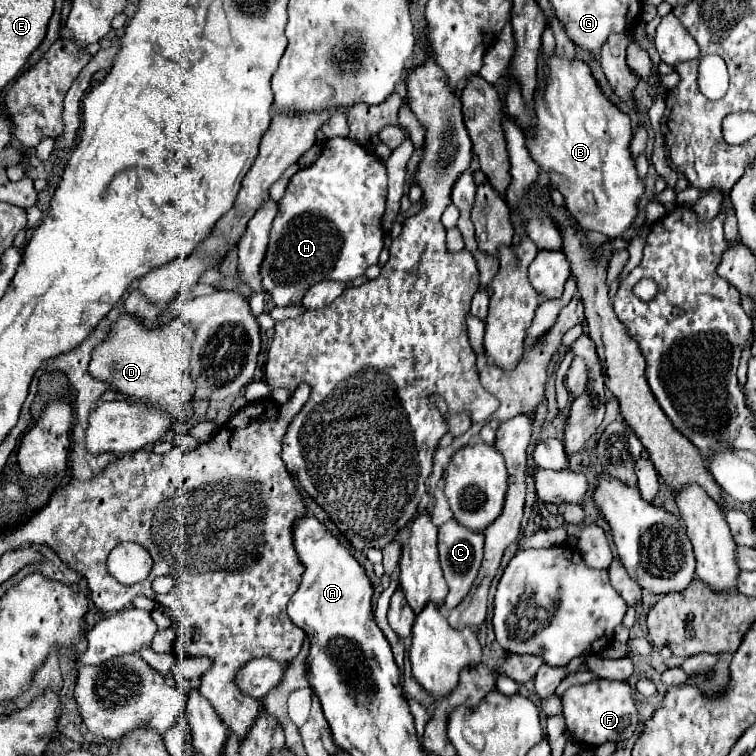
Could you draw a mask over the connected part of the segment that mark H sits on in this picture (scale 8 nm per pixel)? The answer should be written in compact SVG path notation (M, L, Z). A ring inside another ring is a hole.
M332 137L332 139L328 139L328 141L324 143L324 149L322 149L320 157L318 157L310 167L304 167L304 169L300 169L298 173L292 175L292 179L290 179L290 183L288 183L288 187L286 187L286 193L284 193L284 197L280 199L278 215L276 215L276 219L272 221L266 257L264 257L264 261L262 261L262 265L260 265L262 287L264 287L264 291L268 291L268 293L272 295L272 299L274 299L276 305L288 307L288 305L300 303L300 301L302 301L302 295L304 295L312 285L324 281L326 275L328 275L330 281L350 283L352 279L364 275L366 267L378 263L378 255L380 255L380 251L382 251L382 247L384 247L384 229L382 229L380 221L382 221L382 215L384 215L384 203L386 203L386 183L388 183L388 177L386 177L386 167L384 167L384 163L382 163L376 155L372 155L364 145L360 145L358 141L354 141L354 139L350 139L350 137Z

